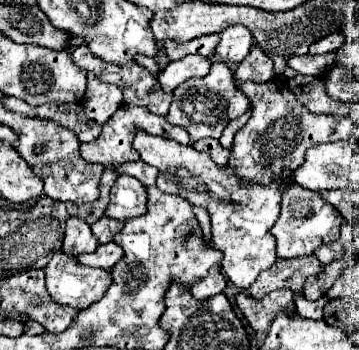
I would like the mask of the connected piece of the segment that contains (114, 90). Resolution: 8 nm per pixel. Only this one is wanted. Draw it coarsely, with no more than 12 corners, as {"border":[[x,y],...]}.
{"border":[[88,73],[86,115],[104,125],[120,105],[122,89]]}

